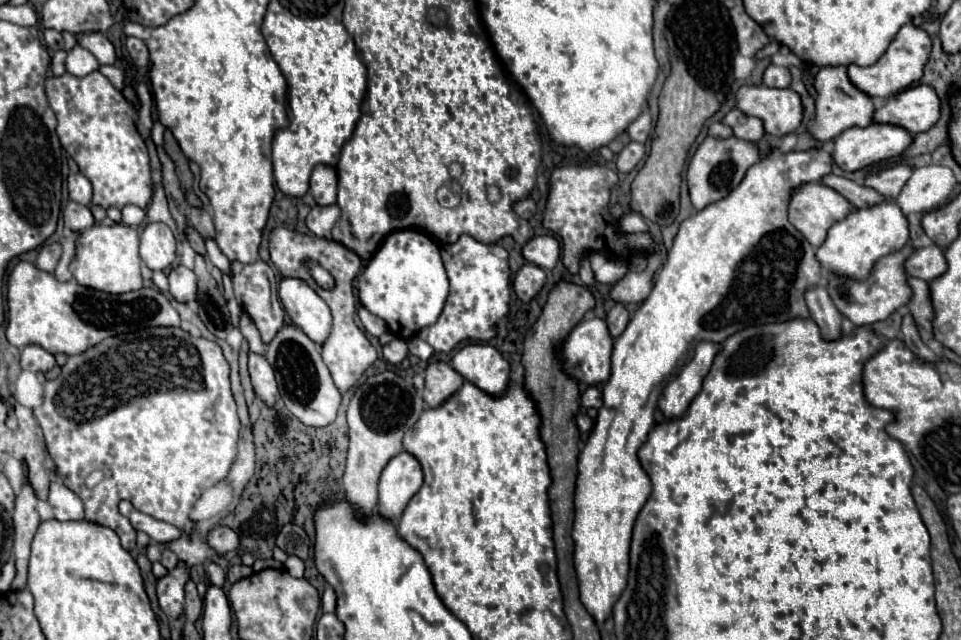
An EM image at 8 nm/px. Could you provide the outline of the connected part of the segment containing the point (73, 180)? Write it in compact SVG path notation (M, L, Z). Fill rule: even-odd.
M71 173L69 175L69 197L81 205L91 203L91 181L83 177L81 173Z

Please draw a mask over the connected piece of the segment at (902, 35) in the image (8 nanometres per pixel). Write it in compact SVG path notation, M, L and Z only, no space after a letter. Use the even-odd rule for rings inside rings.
M903 25L899 29L899 33L895 35L895 39L889 43L887 51L879 57L879 61L875 61L873 65L861 67L861 65L849 65L847 67L847 75L851 79L851 83L863 91L869 97L889 97L895 95L907 87L911 87L913 83L917 83L923 75L923 67L929 59L929 51L931 51L931 37L913 25Z

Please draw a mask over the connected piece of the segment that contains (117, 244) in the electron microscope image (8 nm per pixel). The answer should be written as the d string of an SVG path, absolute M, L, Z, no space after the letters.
M99 223L89 227L77 237L75 257L69 265L75 281L83 287L97 289L103 293L127 293L143 287L141 279L141 257L139 257L137 231L123 223Z

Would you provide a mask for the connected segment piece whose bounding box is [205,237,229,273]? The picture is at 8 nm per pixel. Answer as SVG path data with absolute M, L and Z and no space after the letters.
M211 237L205 239L205 251L207 251L205 257L207 257L215 267L219 267L223 273L229 273L229 259L221 253L221 249L219 249L217 243L215 243L215 239L211 239Z

